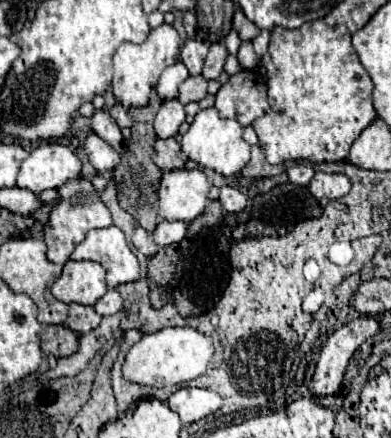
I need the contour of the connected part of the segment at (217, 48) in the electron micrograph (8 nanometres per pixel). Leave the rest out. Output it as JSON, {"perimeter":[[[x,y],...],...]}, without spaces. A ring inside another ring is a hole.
{"perimeter":[[[221,42],[211,44],[209,54],[207,54],[207,58],[205,58],[203,76],[205,76],[207,80],[219,78],[219,74],[223,72],[223,64],[225,64],[225,58],[227,58],[227,56],[229,56],[229,52],[227,52],[225,44],[221,44]]]}

